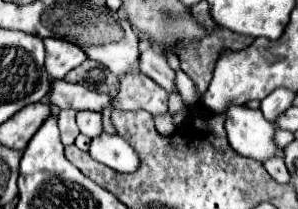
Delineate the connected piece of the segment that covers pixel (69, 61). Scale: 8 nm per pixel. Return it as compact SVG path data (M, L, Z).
M57 37L43 39L45 43L45 69L51 77L63 79L71 69L81 65L87 55L73 43Z

